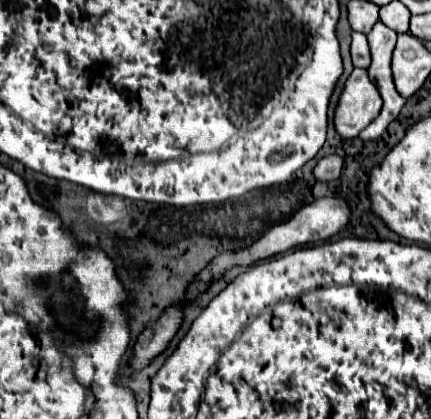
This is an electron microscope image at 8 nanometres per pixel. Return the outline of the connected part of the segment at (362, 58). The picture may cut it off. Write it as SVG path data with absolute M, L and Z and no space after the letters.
M353 32L351 58L353 58L353 66L357 66L357 68L367 68L371 64L371 54L369 54L369 46L367 46L367 36L365 34Z

